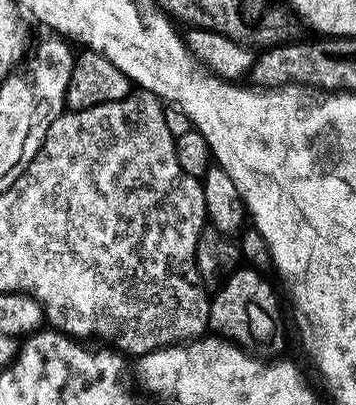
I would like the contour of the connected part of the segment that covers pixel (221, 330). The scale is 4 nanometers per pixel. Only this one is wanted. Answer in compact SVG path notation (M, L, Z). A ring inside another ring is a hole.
M248 266L238 267L209 301L209 328L254 358L277 358L285 348L285 332L277 321L277 296L262 273Z

